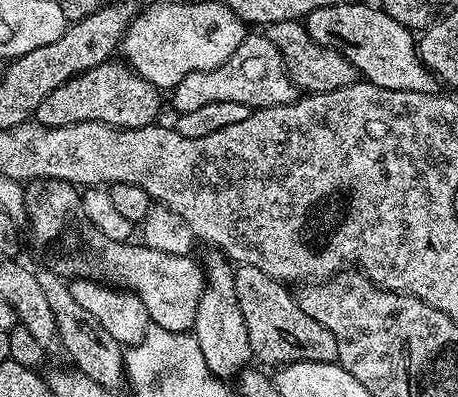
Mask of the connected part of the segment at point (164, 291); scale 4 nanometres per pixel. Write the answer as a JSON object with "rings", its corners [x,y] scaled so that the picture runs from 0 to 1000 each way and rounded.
{"rings":[[[72,456],[52,481],[52,526],[57,562],[61,559],[57,599],[59,607],[61,599],[70,607],[81,645],[96,657],[90,660],[94,678],[133,690],[142,705],[192,700],[201,710],[225,710],[264,730],[284,730],[301,746],[301,756],[310,756],[310,766],[319,766],[319,786],[332,816],[352,819],[354,826],[367,829],[376,839],[417,834],[432,786],[437,748],[445,743],[450,708],[448,673],[439,662],[434,670],[424,655],[426,647],[408,640],[371,645],[362,635],[332,630],[312,615],[288,620],[286,607],[251,610],[240,605],[229,589],[207,579],[199,564],[186,564],[179,557],[179,489],[153,458]]]}

